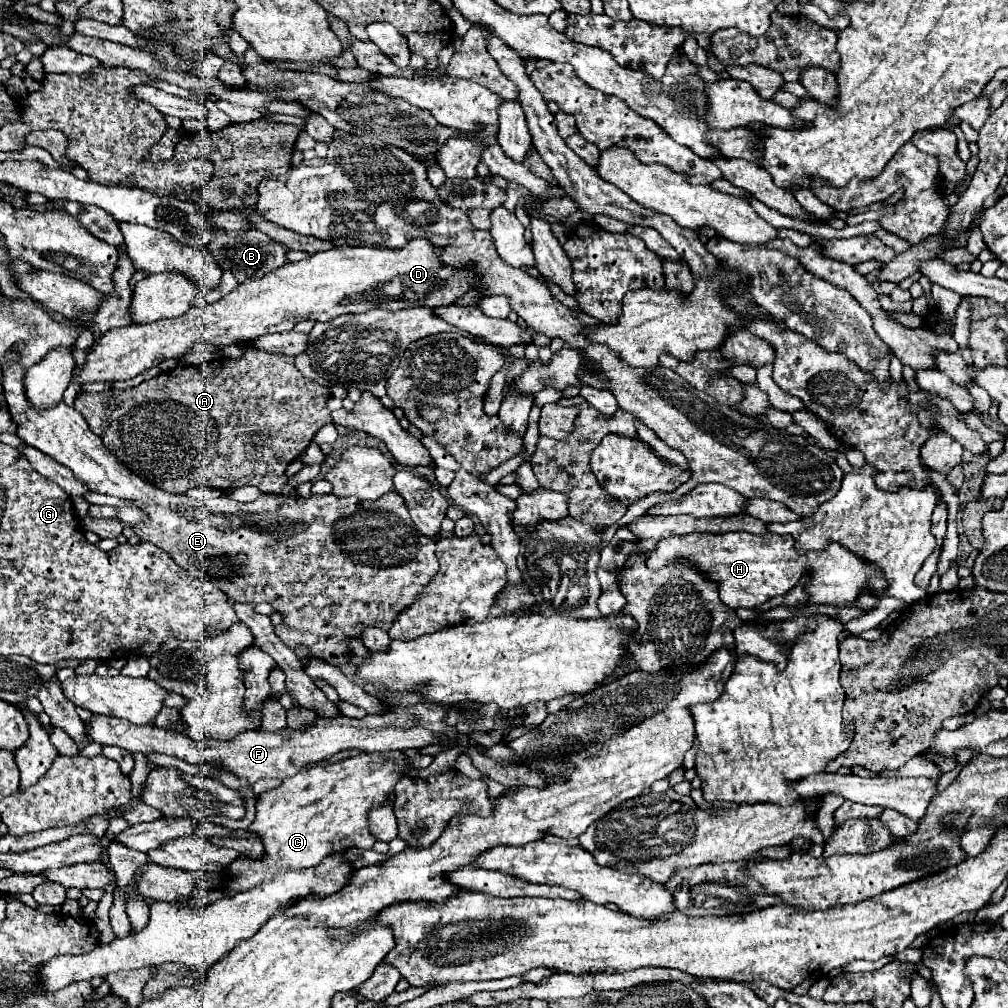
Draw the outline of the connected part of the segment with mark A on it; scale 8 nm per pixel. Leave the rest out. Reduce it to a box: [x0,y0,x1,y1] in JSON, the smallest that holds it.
[76,343,332,495]

